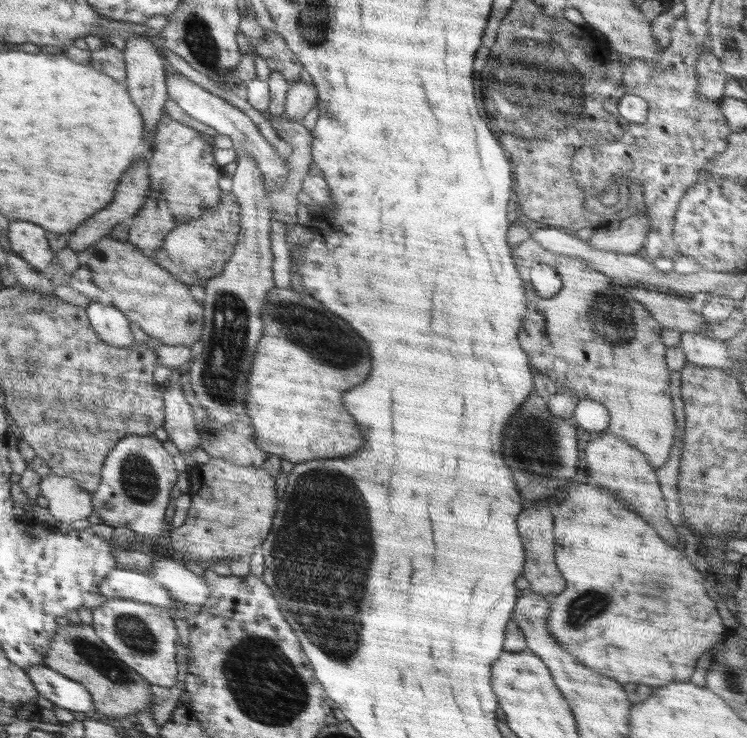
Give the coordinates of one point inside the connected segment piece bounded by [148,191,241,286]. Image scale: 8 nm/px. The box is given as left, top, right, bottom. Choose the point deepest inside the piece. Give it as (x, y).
(196, 250)

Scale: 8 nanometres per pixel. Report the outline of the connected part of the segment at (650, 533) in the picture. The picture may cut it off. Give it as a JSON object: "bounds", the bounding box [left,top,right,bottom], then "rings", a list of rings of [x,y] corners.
{"bounds":[547,484,726,686],"rings":[[[588,484],[582,486],[574,486],[570,488],[570,492],[566,494],[566,498],[560,502],[558,506],[558,516],[553,518],[553,537],[555,544],[555,561],[560,569],[562,576],[566,581],[566,589],[556,596],[550,598],[549,617],[547,618],[547,627],[550,634],[561,644],[561,647],[574,654],[580,662],[584,662],[588,668],[598,670],[600,674],[606,674],[618,682],[640,682],[640,684],[648,684],[648,686],[664,686],[668,682],[674,680],[690,680],[690,676],[694,674],[694,664],[698,662],[698,658],[706,652],[706,648],[712,648],[726,632],[726,626],[722,624],[720,614],[716,612],[716,602],[712,602],[706,596],[704,590],[705,577],[701,575],[693,565],[693,561],[686,557],[686,554],[680,551],[680,548],[669,545],[660,535],[650,526],[630,510],[626,503],[618,497],[608,494],[606,490],[598,490],[592,488]]]}

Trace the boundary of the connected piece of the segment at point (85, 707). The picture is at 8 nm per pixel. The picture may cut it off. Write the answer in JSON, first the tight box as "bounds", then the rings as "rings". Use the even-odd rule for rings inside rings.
{"bounds":[25,665,96,713],"rings":[[[46,665],[31,666],[25,670],[38,692],[53,702],[55,706],[84,713],[89,710],[96,711],[93,708],[93,698],[82,683],[66,678]]]}

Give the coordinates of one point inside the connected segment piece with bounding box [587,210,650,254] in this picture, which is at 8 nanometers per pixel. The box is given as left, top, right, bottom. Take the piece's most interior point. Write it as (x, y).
(629, 238)

